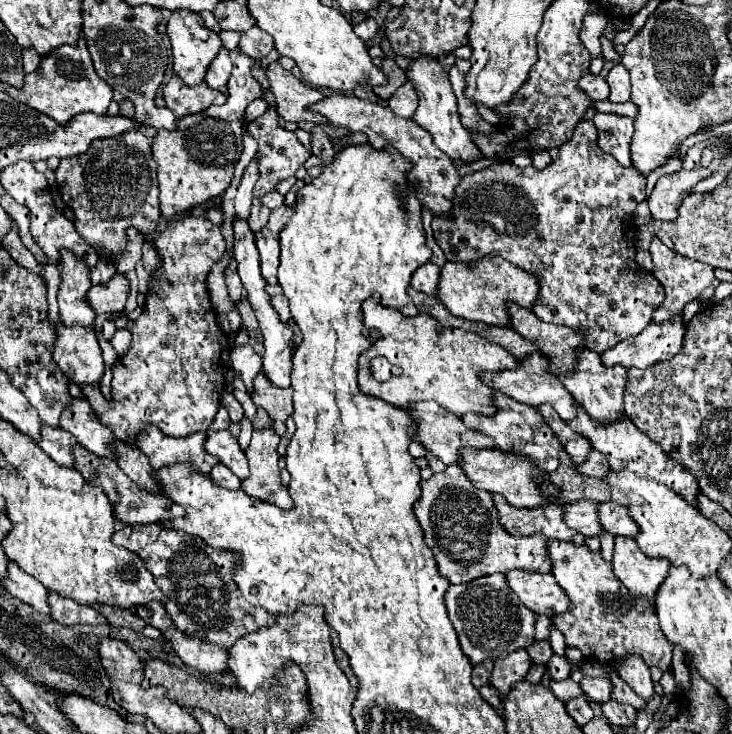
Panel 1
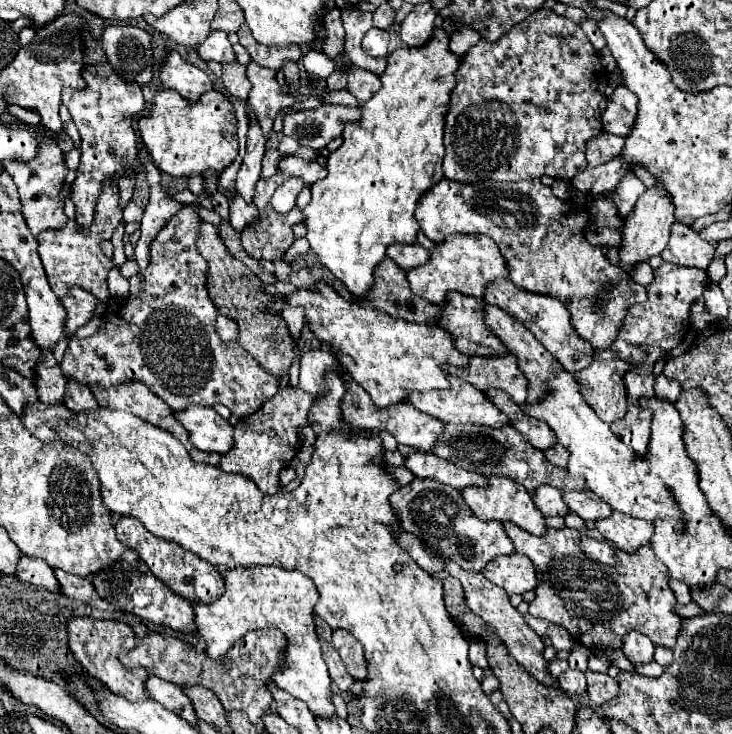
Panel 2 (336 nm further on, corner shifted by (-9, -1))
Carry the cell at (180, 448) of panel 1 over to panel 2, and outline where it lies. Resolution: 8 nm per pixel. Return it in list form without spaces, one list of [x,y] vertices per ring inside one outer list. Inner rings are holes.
[[[123,383],[123,387],[109,389],[91,387],[91,391],[99,401],[99,407],[123,409],[127,413],[133,413],[145,419],[147,423],[153,423],[155,427],[169,431],[185,447],[191,447],[191,439],[185,427],[181,427],[181,423],[175,419],[173,409],[167,407],[167,403],[163,403],[163,399],[159,399],[157,395],[151,395],[151,391],[147,391],[147,387],[143,387],[141,383]]]

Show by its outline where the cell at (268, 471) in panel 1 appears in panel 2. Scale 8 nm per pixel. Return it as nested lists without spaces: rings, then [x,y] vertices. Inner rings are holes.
[[[285,387],[281,393],[277,393],[273,399],[263,403],[259,411],[253,415],[239,419],[235,425],[235,447],[231,453],[221,457],[219,467],[227,473],[239,473],[257,483],[257,487],[267,493],[275,495],[281,491],[279,483],[279,471],[285,469],[297,455],[297,445],[299,445],[299,429],[309,425],[307,413],[313,403],[313,395],[303,391],[303,389],[291,389]]]

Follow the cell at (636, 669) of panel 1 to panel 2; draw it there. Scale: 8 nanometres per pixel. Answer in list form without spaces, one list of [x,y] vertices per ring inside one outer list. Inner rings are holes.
[[[631,631],[631,635],[627,635],[627,639],[623,639],[623,647],[621,649],[623,649],[625,657],[633,665],[651,663],[653,661],[653,653],[655,653],[655,645],[651,643],[651,639],[647,639],[647,635],[635,633],[635,631]]]

